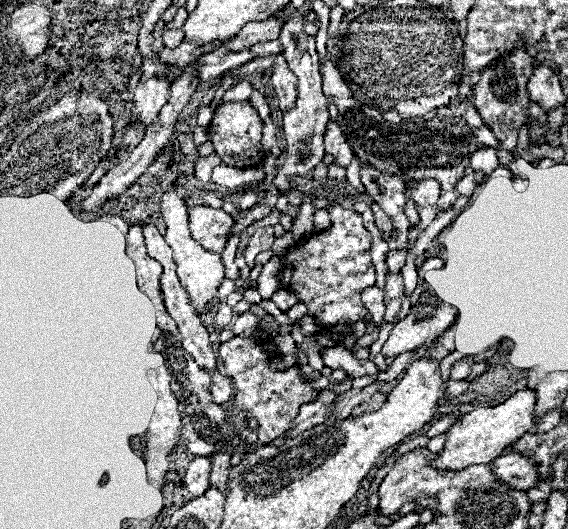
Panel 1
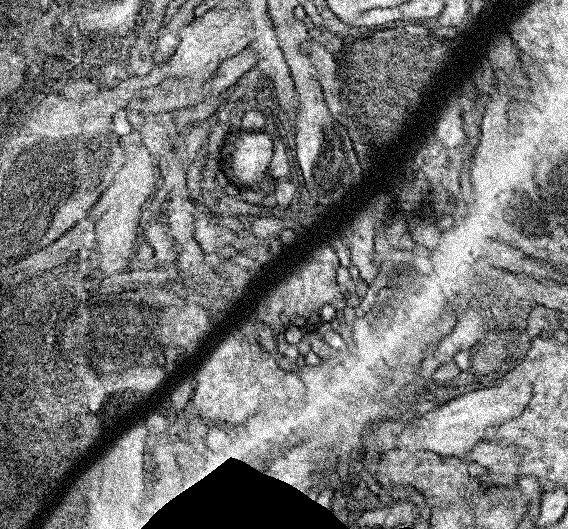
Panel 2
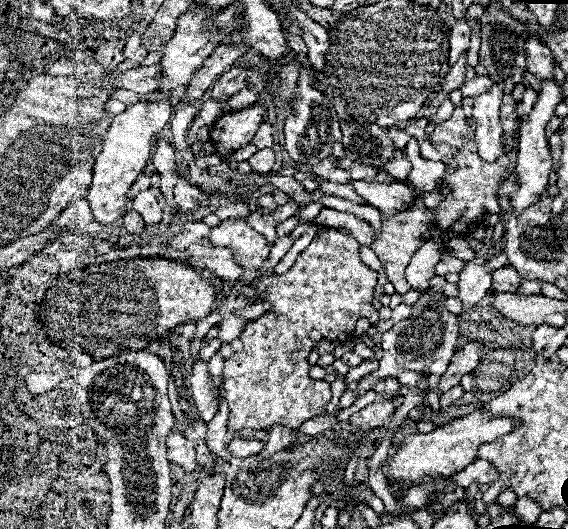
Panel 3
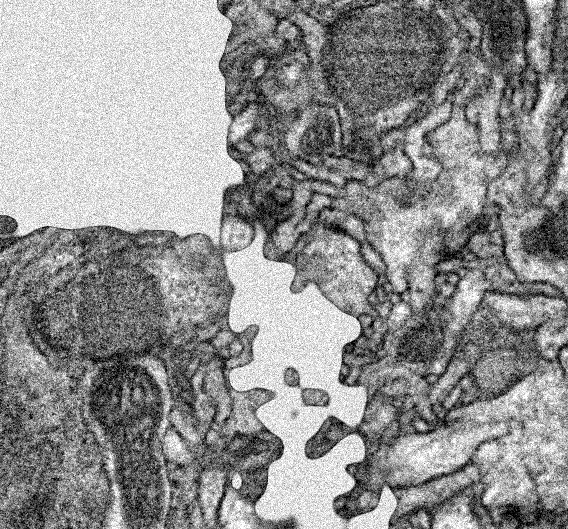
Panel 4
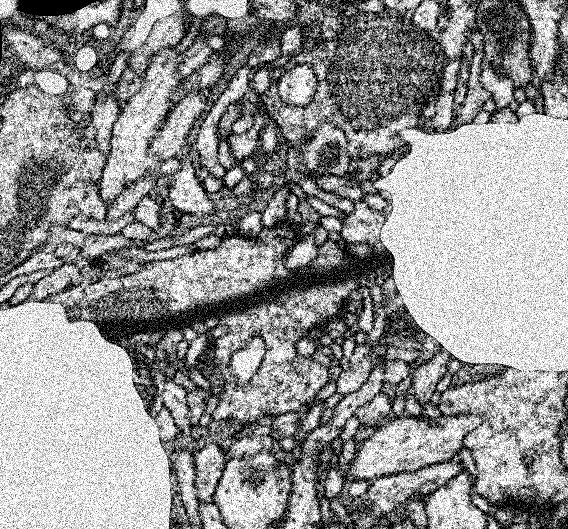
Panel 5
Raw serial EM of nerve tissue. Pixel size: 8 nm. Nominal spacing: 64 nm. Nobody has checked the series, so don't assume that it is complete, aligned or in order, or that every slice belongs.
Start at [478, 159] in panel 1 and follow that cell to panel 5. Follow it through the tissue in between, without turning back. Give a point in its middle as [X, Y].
[503, 89]

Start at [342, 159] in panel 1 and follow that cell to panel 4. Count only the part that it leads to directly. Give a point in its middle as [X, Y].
[317, 173]

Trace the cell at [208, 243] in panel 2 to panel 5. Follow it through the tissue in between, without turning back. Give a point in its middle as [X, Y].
[186, 195]

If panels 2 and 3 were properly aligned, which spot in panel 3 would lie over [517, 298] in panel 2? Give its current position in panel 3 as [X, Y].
[522, 318]

